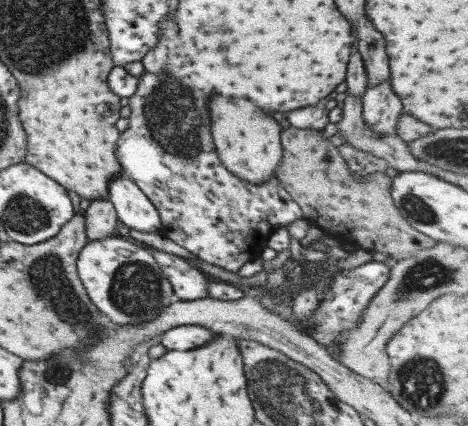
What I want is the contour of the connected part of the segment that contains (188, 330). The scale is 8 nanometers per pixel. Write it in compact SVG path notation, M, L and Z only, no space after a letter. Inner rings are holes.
M187 324L176 326L167 330L160 336L160 343L169 350L193 350L204 344L211 343L217 332L213 332L204 326Z

